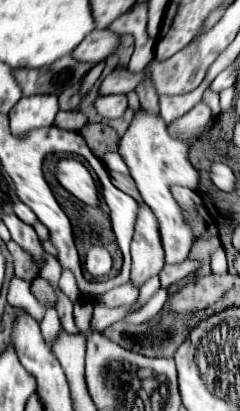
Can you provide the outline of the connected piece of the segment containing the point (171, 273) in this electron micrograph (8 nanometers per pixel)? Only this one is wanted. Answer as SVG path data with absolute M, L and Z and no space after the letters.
M184 261L184 263L178 263L178 265L164 265L164 269L160 271L160 283L162 287L170 287L172 283L184 279L188 273L196 271L198 269L198 263L196 261Z

